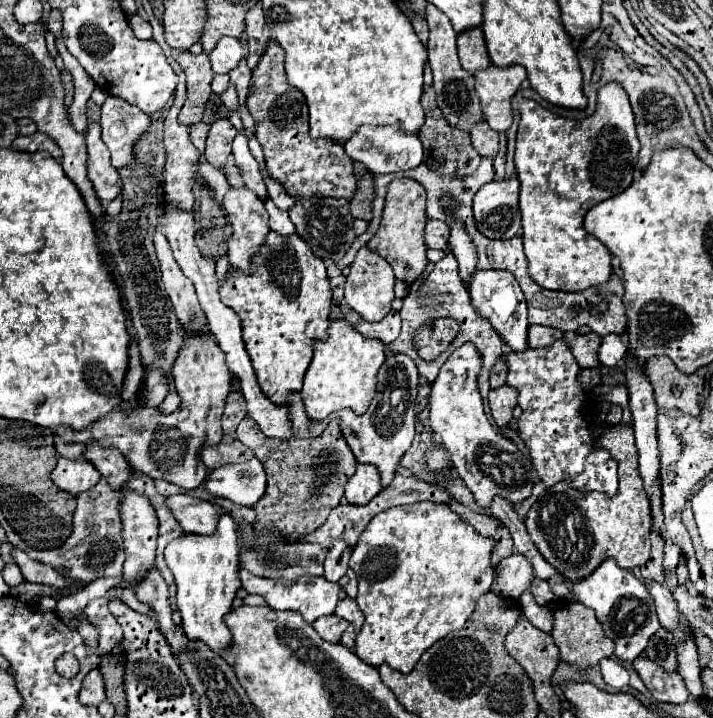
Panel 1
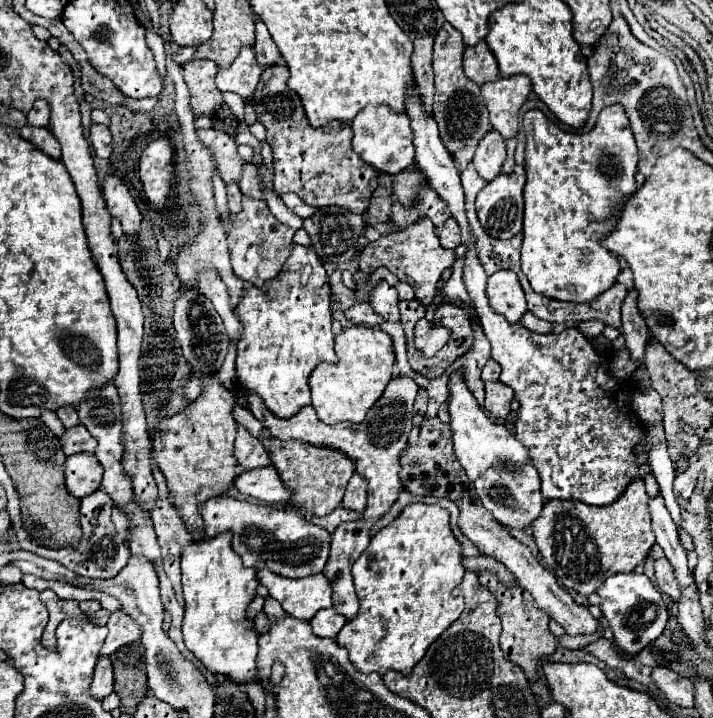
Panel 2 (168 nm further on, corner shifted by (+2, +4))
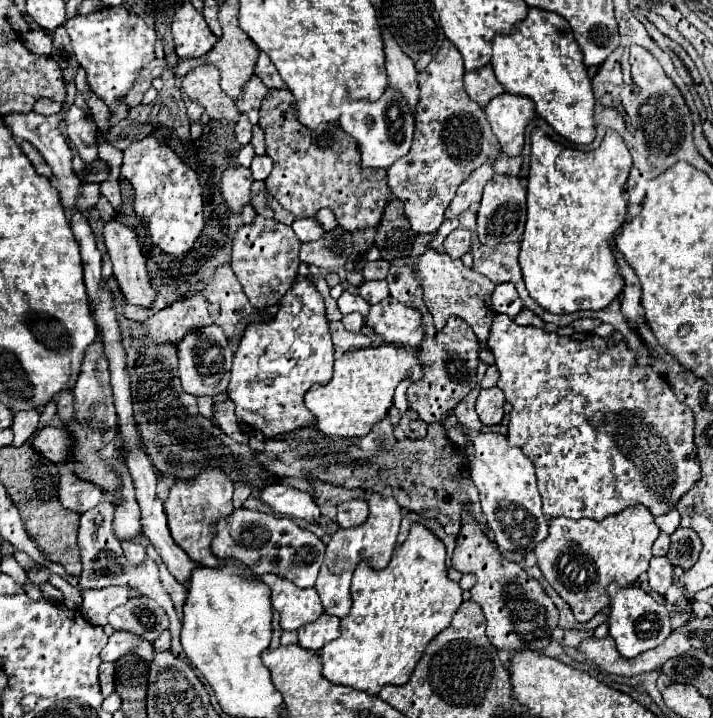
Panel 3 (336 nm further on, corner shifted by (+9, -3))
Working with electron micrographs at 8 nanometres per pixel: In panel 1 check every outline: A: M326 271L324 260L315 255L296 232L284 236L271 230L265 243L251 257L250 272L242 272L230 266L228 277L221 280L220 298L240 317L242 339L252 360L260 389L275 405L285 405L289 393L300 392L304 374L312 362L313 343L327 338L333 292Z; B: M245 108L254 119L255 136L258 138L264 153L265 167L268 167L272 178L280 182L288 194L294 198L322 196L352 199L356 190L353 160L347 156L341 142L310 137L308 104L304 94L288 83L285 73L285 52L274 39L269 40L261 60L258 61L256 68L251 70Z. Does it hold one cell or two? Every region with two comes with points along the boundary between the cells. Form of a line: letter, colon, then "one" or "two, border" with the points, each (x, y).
A: one
B: one

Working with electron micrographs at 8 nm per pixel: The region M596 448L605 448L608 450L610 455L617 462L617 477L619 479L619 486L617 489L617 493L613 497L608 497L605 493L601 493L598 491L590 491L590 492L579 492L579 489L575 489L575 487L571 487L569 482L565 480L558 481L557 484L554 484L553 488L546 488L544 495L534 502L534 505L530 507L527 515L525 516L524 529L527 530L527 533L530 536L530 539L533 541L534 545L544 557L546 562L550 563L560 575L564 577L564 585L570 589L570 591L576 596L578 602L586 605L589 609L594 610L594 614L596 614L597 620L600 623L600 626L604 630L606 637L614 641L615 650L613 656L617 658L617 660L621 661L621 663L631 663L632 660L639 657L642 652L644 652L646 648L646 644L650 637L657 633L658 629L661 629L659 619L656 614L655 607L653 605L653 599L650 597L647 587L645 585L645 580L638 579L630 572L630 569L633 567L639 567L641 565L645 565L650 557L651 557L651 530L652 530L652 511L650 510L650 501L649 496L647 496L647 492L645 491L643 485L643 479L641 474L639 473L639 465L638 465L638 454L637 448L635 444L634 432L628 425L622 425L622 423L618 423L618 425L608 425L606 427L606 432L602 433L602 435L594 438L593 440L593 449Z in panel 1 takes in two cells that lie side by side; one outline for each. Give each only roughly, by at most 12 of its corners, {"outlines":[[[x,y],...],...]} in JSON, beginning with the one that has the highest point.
{"outlines":[[[634,432],[594,438],[617,462],[613,497],[565,480],[524,529],[567,580],[651,557],[652,511]],[[615,559],[563,580],[621,663],[661,629],[645,580]]]}

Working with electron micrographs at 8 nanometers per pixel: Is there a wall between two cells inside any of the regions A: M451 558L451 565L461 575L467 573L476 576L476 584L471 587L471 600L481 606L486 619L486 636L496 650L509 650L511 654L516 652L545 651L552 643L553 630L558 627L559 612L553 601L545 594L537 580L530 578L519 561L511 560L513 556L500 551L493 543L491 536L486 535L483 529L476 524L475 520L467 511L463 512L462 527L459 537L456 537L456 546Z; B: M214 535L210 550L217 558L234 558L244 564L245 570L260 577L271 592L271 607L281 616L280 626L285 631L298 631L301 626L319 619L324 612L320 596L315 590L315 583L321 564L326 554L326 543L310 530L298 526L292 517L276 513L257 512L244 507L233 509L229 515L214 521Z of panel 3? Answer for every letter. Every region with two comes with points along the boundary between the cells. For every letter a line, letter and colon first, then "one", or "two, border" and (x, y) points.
A: one
B: two, border (260, 577), (267, 572), (271, 572), (301, 587), (314, 587)

